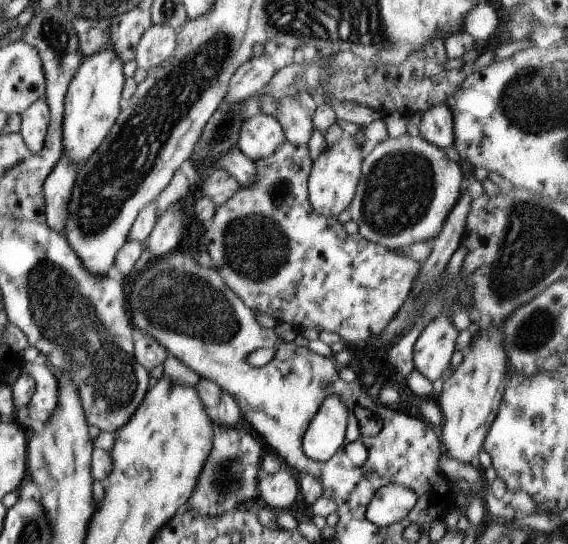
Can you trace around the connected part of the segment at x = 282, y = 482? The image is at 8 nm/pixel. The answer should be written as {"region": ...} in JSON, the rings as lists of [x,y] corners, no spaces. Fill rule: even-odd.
{"region":[[[286,466],[274,475],[261,474],[259,501],[275,512],[290,510],[298,497],[298,476]]]}

